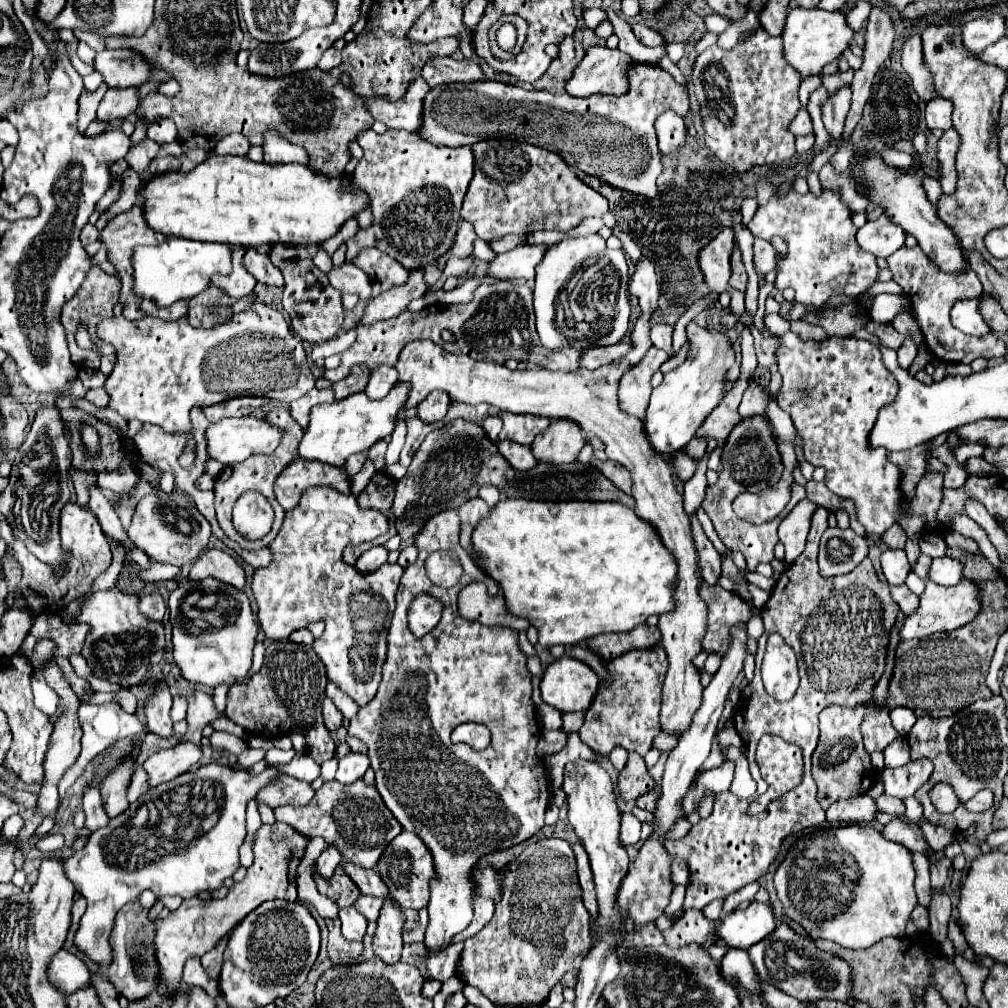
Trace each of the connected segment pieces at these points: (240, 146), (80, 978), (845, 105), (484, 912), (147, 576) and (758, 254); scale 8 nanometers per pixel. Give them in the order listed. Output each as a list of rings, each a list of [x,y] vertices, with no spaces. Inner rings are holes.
[[[229,134],[217,144],[215,152],[223,154],[223,156],[227,156],[227,154],[229,156],[245,156],[249,152],[249,148],[251,148],[251,144],[243,134]]]
[[[65,948],[53,956],[49,964],[49,980],[53,980],[53,984],[67,996],[77,992],[77,988],[89,986],[91,982],[87,964]]]
[[[843,86],[837,90],[837,94],[829,96],[827,104],[823,106],[823,122],[831,140],[841,138],[845,116],[849,112],[849,104],[851,104],[851,92],[847,86]]]
[[[475,898],[475,916],[473,916],[471,924],[463,932],[459,932],[457,936],[453,936],[453,942],[465,942],[467,938],[471,938],[479,930],[483,930],[483,926],[493,916],[493,904],[491,902],[493,902],[491,898]]]
[[[151,560],[151,568],[141,570],[141,578],[147,582],[165,582],[165,580],[173,580],[179,574],[179,570],[181,568],[175,568],[171,564],[161,564]]]
[[[755,238],[755,244],[753,244],[753,250],[755,250],[755,256],[753,256],[753,262],[755,262],[755,268],[761,272],[761,274],[767,274],[775,268],[775,248],[771,246],[771,242],[767,240],[761,240],[761,238]]]

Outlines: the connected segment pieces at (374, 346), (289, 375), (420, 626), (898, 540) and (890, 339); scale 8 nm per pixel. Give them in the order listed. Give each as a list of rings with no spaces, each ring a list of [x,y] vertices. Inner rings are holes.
[[[513,282],[499,284],[481,284],[473,292],[473,300],[467,304],[433,304],[425,306],[419,312],[403,312],[393,320],[381,320],[373,328],[357,324],[355,344],[341,354],[341,364],[335,370],[323,370],[323,378],[337,382],[351,374],[353,366],[365,366],[373,372],[379,366],[395,366],[401,348],[413,340],[433,340],[435,344],[445,344],[447,352],[463,354],[473,360],[489,362],[507,362],[515,358],[519,362],[533,362],[549,370],[577,370],[581,350],[575,348],[555,348],[549,350],[539,342],[535,330],[535,312],[533,312],[533,290],[529,286],[517,286]],[[449,330],[455,336],[455,344],[443,342],[441,332]]]
[[[255,302],[251,310],[237,314],[235,320],[223,328],[209,330],[193,328],[187,318],[165,322],[151,316],[139,320],[113,316],[97,326],[97,338],[111,344],[117,354],[117,362],[105,380],[105,390],[111,398],[109,408],[113,408],[125,420],[137,418],[141,422],[151,422],[165,428],[167,432],[191,432],[191,406],[217,404],[237,396],[263,396],[281,404],[291,404],[315,388],[315,378],[307,366],[301,340],[291,334],[281,312],[259,302]]]
[[[417,596],[413,600],[413,610],[409,610],[409,628],[415,636],[423,636],[437,626],[441,618],[441,602],[433,600],[433,596]]]
[[[893,526],[889,532],[885,532],[883,536],[883,542],[889,546],[889,548],[903,548],[905,546],[905,540],[907,540],[907,534],[899,528],[899,526]]]
[[[869,320],[867,330],[875,336],[881,338],[881,344],[889,346],[889,348],[899,348],[903,344],[903,336],[893,328],[893,324],[881,324],[881,322],[873,322]]]

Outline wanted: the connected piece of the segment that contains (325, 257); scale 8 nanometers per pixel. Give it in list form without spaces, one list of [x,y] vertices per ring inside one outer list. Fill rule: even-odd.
[[[321,244],[317,246],[317,254],[313,256],[313,262],[315,262],[315,266],[317,266],[317,268],[321,268],[323,272],[327,272],[329,268],[333,268],[333,264],[331,264],[331,256],[323,250],[323,246],[321,246]]]

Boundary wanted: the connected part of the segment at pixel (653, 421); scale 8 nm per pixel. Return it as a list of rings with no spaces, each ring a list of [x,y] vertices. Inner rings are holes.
[[[691,322],[687,326],[687,338],[691,342],[687,360],[673,372],[667,372],[661,386],[653,388],[643,420],[647,440],[659,456],[669,456],[695,436],[705,416],[723,400],[723,376],[735,362],[735,354],[725,330],[715,332]],[[705,404],[709,404],[709,408],[705,408]]]

